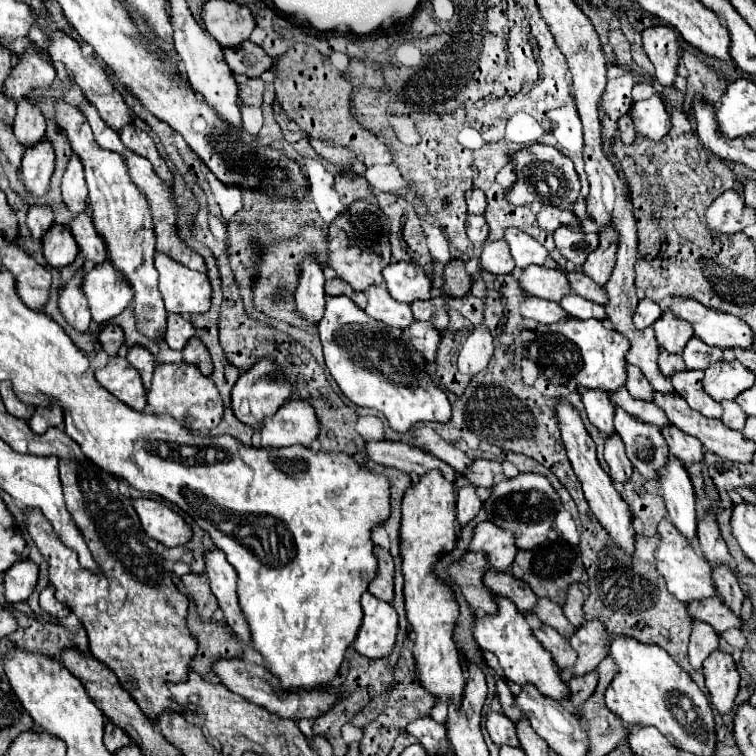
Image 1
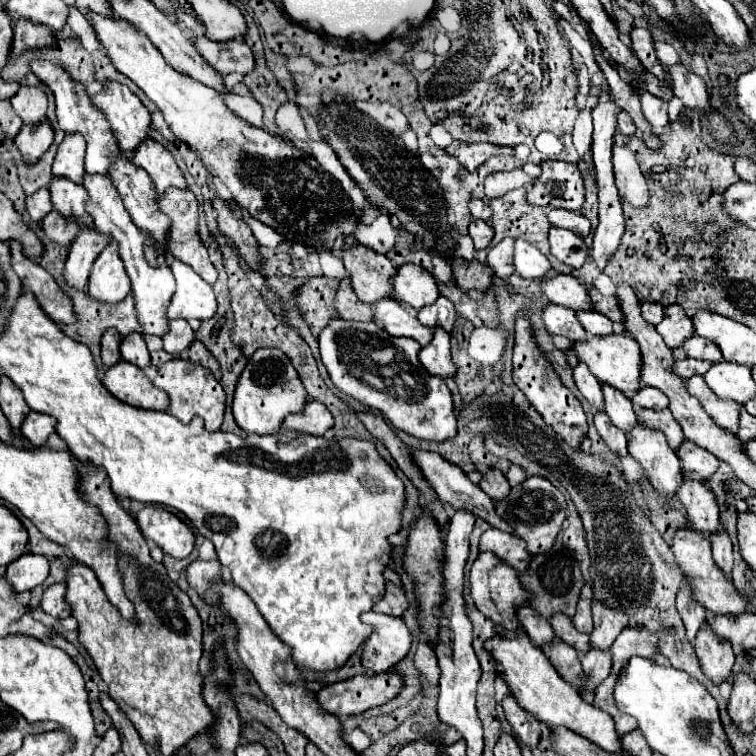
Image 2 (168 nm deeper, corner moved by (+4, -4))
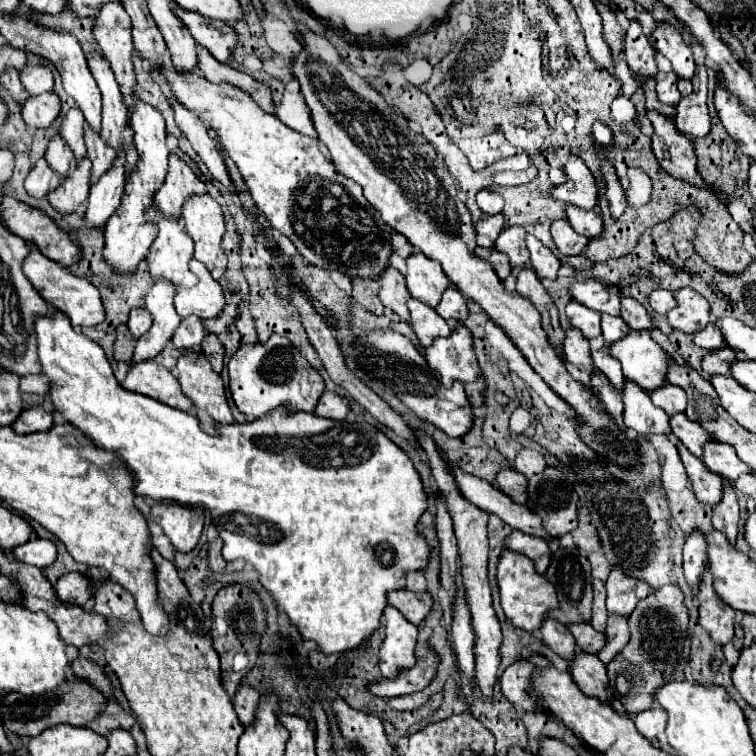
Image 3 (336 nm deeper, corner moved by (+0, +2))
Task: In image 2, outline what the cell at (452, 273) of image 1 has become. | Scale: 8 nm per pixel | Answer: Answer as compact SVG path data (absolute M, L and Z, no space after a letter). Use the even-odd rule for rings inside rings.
M455 258L453 262L453 276L457 288L463 292L467 290L487 290L493 282L493 270L489 270L487 264L481 264L477 260L471 260L469 264L463 258Z

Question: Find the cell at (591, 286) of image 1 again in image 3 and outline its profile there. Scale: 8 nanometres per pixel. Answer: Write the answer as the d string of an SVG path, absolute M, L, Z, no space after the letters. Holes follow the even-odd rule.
M621 298L621 318L633 330L647 330L647 328L651 328L651 316L633 298Z

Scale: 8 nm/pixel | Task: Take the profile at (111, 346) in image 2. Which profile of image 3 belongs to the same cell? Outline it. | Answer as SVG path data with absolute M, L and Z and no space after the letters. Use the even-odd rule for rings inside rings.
M125 324L117 326L117 340L115 340L115 352L113 358L117 362L125 362L129 364L133 358L133 350L135 350L135 340L129 336L129 330Z

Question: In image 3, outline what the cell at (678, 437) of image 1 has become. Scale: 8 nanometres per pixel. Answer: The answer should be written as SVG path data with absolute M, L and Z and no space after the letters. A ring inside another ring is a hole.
M707 442L703 446L701 462L715 474L735 482L743 472L747 472L745 464L737 460L737 454L733 452L733 446L719 444L719 442Z

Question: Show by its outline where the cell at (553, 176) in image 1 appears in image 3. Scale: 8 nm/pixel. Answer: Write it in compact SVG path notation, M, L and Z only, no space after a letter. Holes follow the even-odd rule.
M575 158L563 166L563 172L567 176L567 182L555 186L551 190L551 196L555 200L575 204L579 208L591 210L597 206L597 182L585 162L581 158Z

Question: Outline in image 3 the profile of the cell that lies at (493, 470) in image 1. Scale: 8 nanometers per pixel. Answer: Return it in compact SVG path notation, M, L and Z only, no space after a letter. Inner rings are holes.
M505 468L497 474L495 478L495 486L507 494L511 500L525 504L525 488L527 488L527 478L519 472L515 472L513 468Z

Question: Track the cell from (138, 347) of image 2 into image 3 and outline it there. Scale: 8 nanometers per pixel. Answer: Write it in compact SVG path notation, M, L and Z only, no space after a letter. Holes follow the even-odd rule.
M143 308L133 310L131 316L129 316L127 326L129 326L129 332L131 332L133 340L139 340L141 336L145 336L149 332L149 328L151 328L151 316Z

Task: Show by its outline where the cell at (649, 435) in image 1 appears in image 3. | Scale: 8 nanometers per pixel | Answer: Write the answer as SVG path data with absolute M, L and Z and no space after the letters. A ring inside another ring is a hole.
M605 346L599 348L599 350L593 350L591 356L593 356L595 366L607 376L607 380L611 382L611 386L613 386L617 392L621 392L623 386L625 386L625 378L623 378L623 374L621 374L621 366L617 364L617 360L613 360L611 356L605 356Z

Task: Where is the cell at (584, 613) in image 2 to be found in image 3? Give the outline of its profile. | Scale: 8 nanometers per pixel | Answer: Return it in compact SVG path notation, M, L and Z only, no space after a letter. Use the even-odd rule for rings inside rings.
M593 580L593 614L591 614L591 626L597 632L605 630L605 622L607 622L607 610L605 610L605 586L601 580Z

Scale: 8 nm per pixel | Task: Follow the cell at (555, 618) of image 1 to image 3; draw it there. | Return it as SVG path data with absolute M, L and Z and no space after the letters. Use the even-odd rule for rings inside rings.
M587 622L567 624L567 628L569 628L569 632L575 636L577 646L579 646L583 652L595 654L595 652L599 652L599 648L603 648L603 644L605 644L605 634L593 630L591 624L587 624Z

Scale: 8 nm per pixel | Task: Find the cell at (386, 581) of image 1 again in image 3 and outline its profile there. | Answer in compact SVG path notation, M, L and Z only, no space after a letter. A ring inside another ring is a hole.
M395 590L387 594L387 602L391 606L395 606L411 624L419 626L423 622L423 618L429 614L431 610L431 596L427 592L411 592L411 590Z

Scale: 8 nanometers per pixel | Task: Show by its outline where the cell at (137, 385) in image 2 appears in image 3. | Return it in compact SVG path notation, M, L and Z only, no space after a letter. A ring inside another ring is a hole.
M151 360L131 364L121 386L125 390L131 390L137 394L149 396L153 400L159 400L171 408L189 410L193 406L191 400L181 392L177 378L167 368L163 368Z

